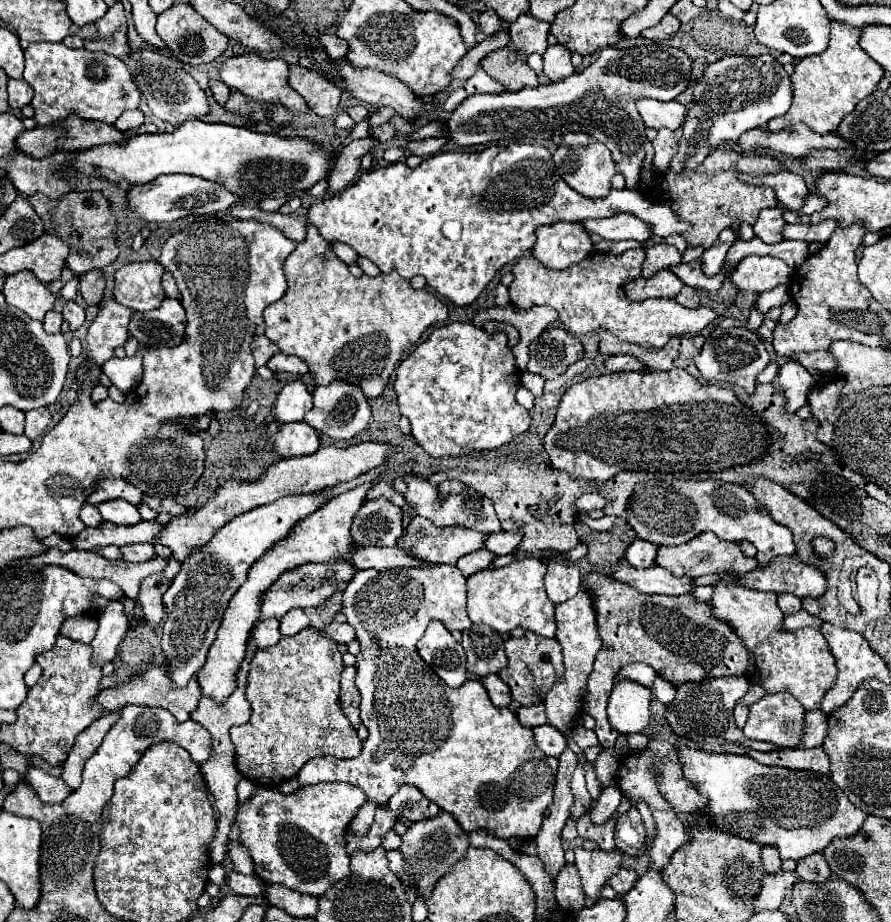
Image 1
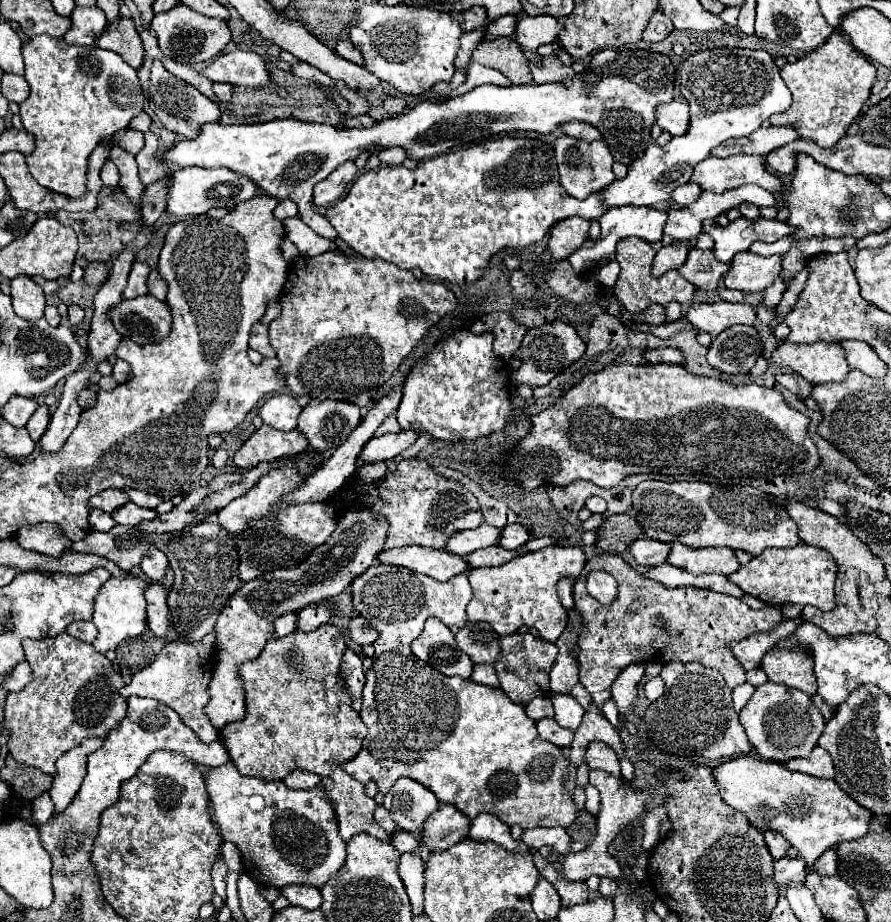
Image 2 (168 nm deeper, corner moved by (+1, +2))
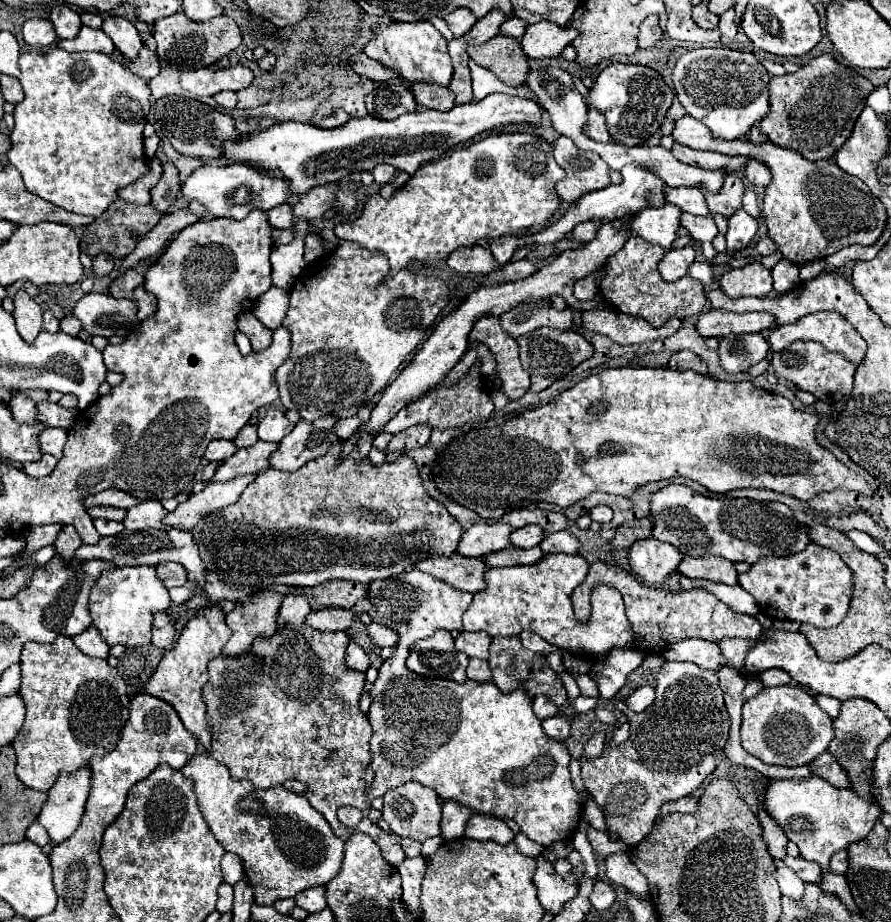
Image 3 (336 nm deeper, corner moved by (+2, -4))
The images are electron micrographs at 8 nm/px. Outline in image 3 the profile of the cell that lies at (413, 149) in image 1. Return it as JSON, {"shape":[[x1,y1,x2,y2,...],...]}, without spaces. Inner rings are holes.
{"shape":[[377,165,375,169,373,169,373,177,375,177,375,183,377,185,387,185,387,183,391,183,393,179,395,179,395,169,391,167,391,165]]}

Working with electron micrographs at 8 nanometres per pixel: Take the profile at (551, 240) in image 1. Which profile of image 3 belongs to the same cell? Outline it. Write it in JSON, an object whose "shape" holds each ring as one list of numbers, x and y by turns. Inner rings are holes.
{"shape":[[585,221,585,223,581,223,581,225,577,225,577,227,573,229,573,237,575,237,577,241,589,243,591,239,595,239,597,231,599,231,599,227,597,227,593,221]]}

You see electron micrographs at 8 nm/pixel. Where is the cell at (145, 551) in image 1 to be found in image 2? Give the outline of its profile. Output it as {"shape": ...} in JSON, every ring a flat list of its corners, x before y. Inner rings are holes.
{"shape":[[152,545,150,551,148,551,148,555,142,559,142,563,140,563,138,569,142,569,142,573,144,573,148,579,152,579,152,581,162,581,164,575,166,575,166,567,168,567,166,555]]}

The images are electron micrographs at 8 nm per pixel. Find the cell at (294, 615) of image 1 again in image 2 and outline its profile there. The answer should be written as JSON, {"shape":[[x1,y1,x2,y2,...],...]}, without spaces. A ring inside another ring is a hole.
{"shape":[[320,605,320,607,306,607,302,611,298,611,298,623,296,629,298,631,314,631,320,625,328,623,332,615,332,605]]}

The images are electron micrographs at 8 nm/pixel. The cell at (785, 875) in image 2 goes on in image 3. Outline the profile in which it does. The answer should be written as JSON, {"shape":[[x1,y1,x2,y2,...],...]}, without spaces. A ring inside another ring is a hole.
{"shape":[[789,855,783,861,785,861,785,865,789,865,799,875,799,879,803,879,807,883,819,883,821,881,821,867,815,861,807,861,801,857,793,859]]}

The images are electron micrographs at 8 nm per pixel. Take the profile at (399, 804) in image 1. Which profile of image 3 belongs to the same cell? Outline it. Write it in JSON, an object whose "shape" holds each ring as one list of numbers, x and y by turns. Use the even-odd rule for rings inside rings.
{"shape":[[405,783,401,787,395,787,383,795,383,819,387,821,389,829,407,839,425,841,429,837,441,835,441,799,437,793,421,783]]}

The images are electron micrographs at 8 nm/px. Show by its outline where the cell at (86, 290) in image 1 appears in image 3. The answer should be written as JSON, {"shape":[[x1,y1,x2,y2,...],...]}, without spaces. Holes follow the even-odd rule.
{"shape":[[99,253,99,255,93,259,93,271,95,271,97,277,109,275,113,269,115,269,115,259,113,259,109,253]]}

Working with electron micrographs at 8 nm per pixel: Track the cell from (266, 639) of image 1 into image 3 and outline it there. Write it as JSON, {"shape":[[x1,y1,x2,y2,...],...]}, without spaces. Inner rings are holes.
{"shape":[[299,587,291,589,285,595,285,599,281,603,281,609,279,609,285,625,301,625,301,621,305,621,305,617,309,615,309,611,311,611,309,599,305,597,303,589,299,589]]}

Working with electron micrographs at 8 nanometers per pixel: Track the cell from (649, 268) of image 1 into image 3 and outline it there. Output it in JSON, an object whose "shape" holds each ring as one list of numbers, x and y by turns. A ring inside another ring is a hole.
{"shape":[[669,249,665,257,659,261,659,273,667,281,677,281,689,273,689,265,695,261,695,249]]}

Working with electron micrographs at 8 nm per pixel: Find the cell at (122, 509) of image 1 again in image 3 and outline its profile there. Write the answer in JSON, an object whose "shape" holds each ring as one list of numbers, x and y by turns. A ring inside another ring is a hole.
{"shape":[[157,499,139,501,139,505,127,509,127,517,123,521,125,529,143,531,143,529,163,529,163,517,167,511]]}

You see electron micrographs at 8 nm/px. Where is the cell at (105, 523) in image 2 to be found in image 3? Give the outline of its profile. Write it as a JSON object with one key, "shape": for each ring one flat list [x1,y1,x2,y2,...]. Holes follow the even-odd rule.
{"shape":[[95,519,95,529,105,537,105,535,117,535,117,533,121,533,125,527,123,527,123,523,117,523,117,521]]}

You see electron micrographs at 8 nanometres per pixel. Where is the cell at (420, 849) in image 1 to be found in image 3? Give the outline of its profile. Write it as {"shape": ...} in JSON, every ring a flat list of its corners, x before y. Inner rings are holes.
{"shape":[[447,801,443,803,443,819,441,819,441,837,445,841,453,841,459,839,463,835,463,829,467,823,467,819,471,817,471,809,467,809,465,805,459,805,457,801]]}

